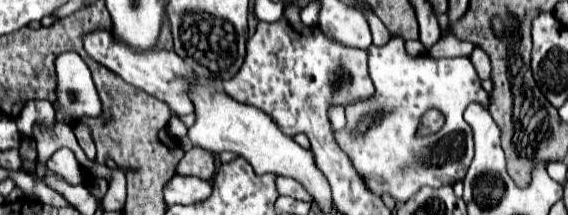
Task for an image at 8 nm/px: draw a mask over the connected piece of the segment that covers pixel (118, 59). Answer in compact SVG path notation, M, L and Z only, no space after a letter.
M94 29L94 31L86 33L82 37L82 43L84 43L86 53L92 59L96 59L100 65L104 65L106 69L120 75L126 83L164 101L174 113L188 115L194 111L194 107L186 95L186 87L192 81L192 75L186 71L184 59L180 55L176 55L174 51L162 49L162 51L154 51L150 55L134 55L134 51L126 51L126 47L118 47L118 43L110 43L110 33L106 29Z

